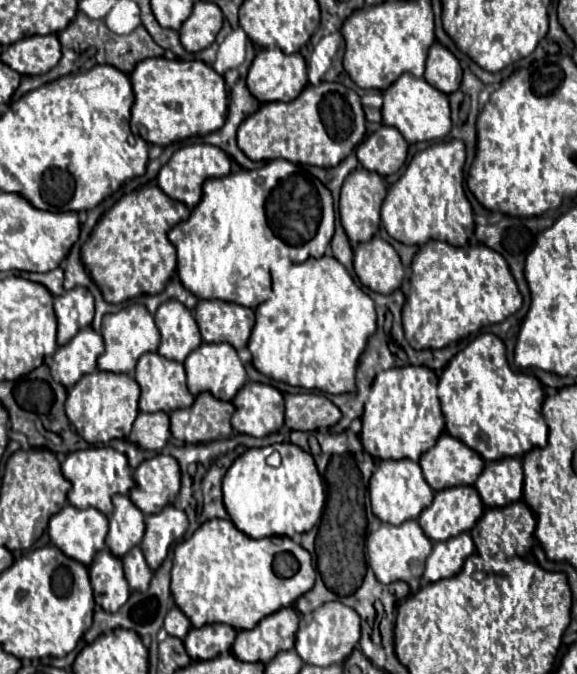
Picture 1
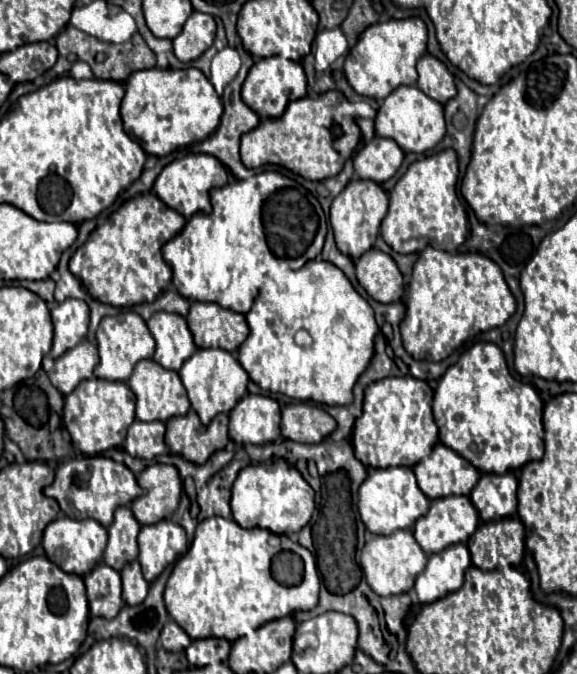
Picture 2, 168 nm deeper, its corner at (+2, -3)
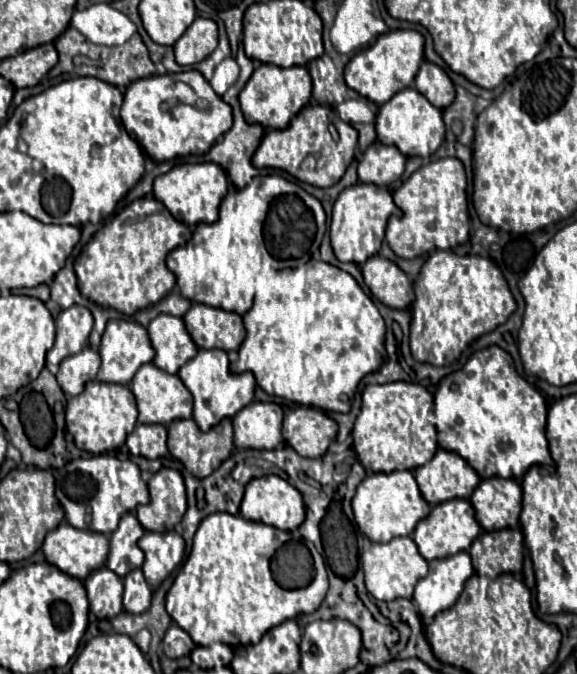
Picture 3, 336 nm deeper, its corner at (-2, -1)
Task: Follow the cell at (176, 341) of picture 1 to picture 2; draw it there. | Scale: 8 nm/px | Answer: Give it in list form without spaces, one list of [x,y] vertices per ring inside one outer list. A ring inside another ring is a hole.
[[[157,311],[147,325],[157,341],[157,357],[153,355],[153,361],[157,359],[157,363],[165,369],[179,371],[183,361],[189,359],[197,349],[187,321],[177,313]]]

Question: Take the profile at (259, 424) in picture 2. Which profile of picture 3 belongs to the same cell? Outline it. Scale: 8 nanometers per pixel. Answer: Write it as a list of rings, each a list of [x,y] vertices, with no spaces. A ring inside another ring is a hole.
[[[253,401],[233,417],[235,447],[275,449],[283,441],[284,411],[277,403]]]

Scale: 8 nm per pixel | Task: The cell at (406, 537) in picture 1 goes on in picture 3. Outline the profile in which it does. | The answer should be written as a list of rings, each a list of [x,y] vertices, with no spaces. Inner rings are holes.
[[[395,537],[389,543],[373,543],[361,555],[361,565],[367,591],[379,601],[393,601],[399,597],[411,599],[417,581],[427,575],[427,561],[419,555],[417,545],[411,537]]]

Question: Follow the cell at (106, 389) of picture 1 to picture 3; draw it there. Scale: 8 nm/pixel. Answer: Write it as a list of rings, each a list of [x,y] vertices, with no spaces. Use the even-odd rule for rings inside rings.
[[[89,381],[85,391],[71,397],[67,403],[67,431],[73,435],[75,445],[89,453],[107,453],[119,449],[137,423],[135,397],[125,385]]]

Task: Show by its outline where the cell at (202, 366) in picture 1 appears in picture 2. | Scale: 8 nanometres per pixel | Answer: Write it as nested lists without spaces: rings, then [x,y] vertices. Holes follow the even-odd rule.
[[[197,349],[185,365],[179,369],[179,377],[187,389],[191,407],[201,417],[201,423],[207,425],[217,413],[229,413],[233,405],[247,395],[249,375],[241,367],[241,363],[233,357],[233,353],[225,349]]]

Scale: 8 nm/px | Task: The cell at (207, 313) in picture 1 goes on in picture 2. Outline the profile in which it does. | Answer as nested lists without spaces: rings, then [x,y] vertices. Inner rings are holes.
[[[193,301],[187,323],[197,347],[219,347],[233,353],[249,335],[245,315],[217,303]]]

